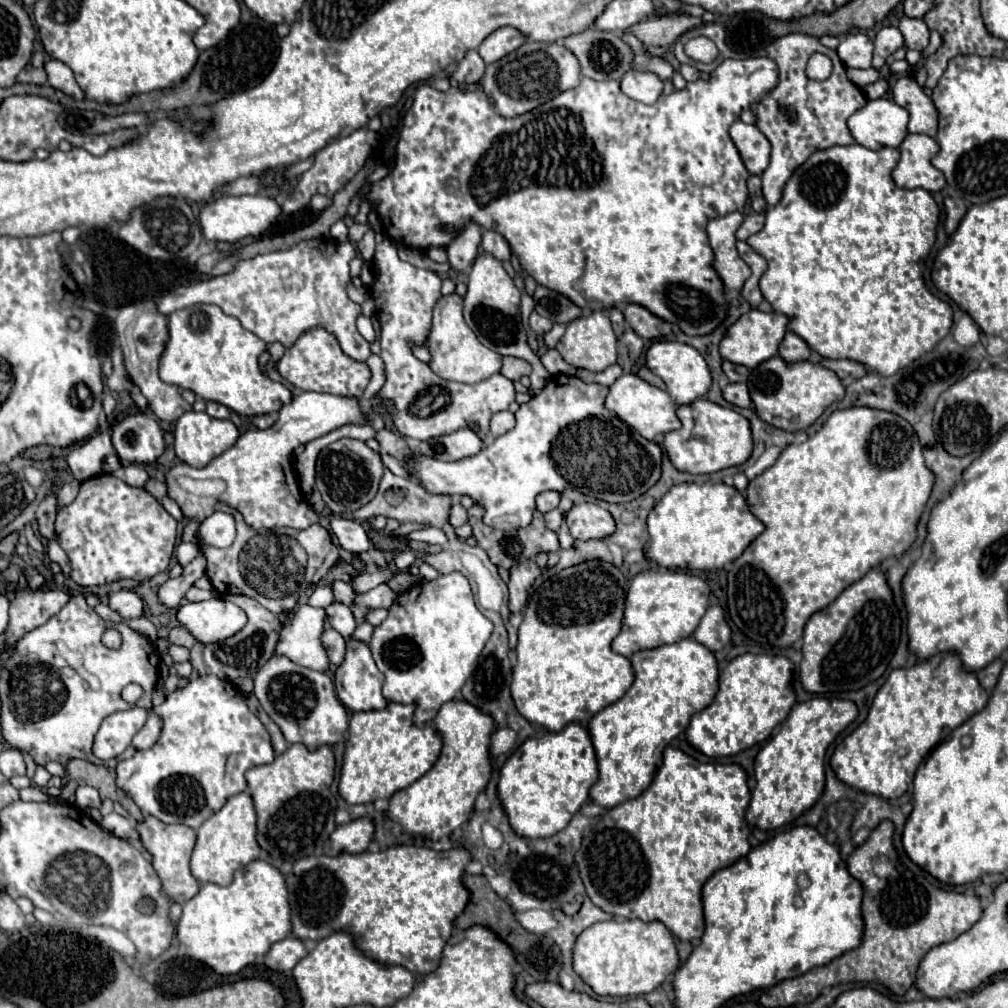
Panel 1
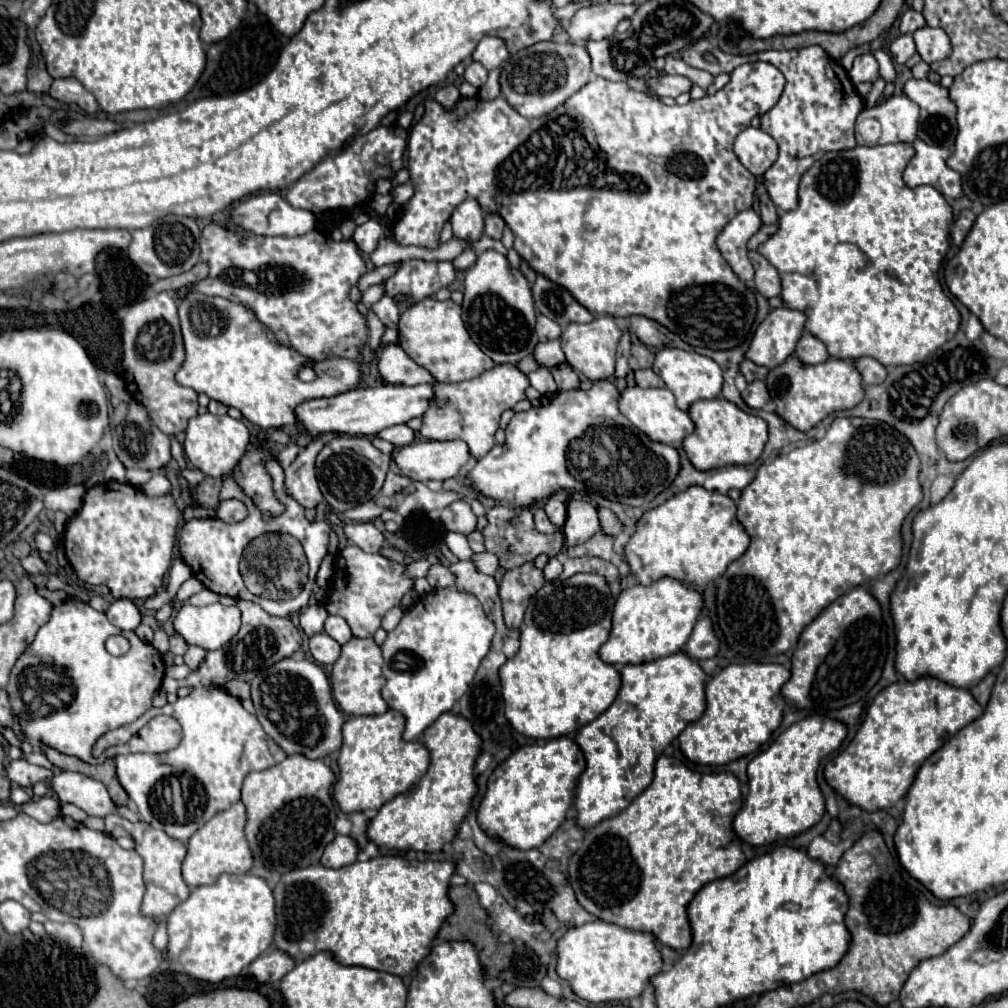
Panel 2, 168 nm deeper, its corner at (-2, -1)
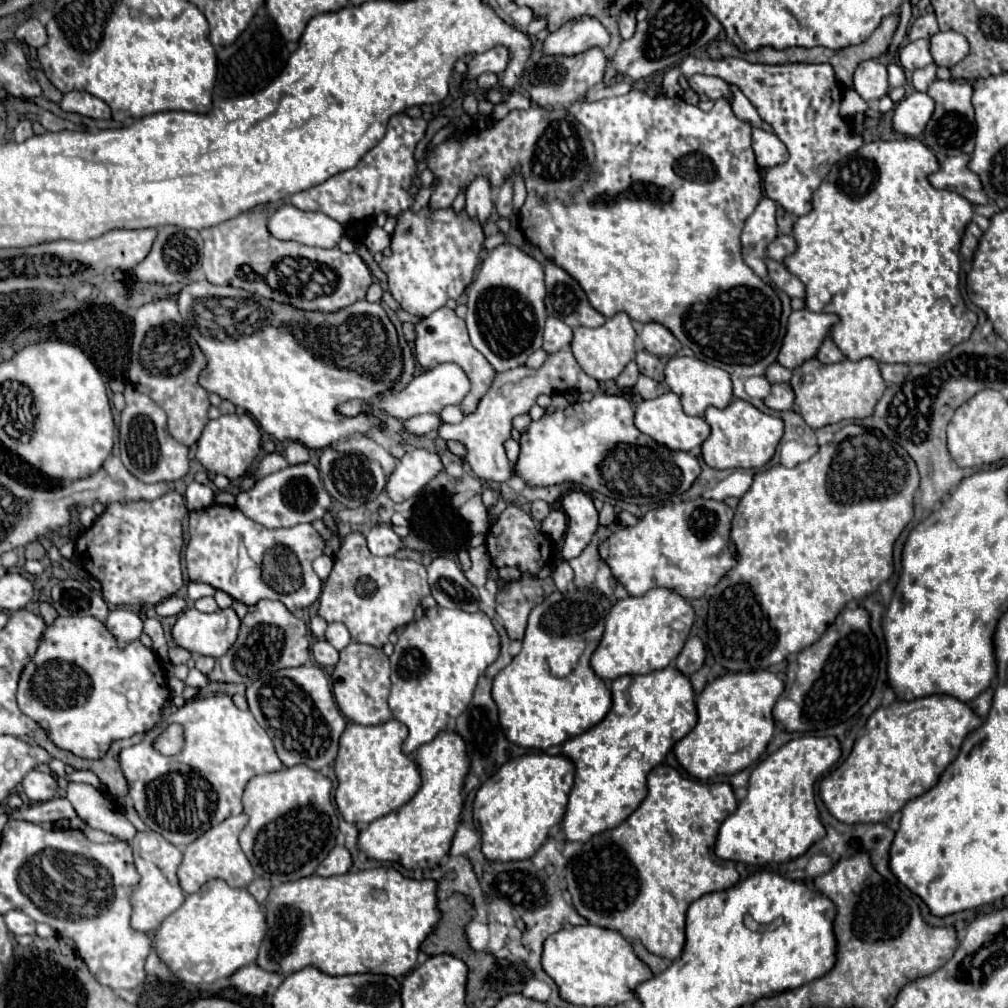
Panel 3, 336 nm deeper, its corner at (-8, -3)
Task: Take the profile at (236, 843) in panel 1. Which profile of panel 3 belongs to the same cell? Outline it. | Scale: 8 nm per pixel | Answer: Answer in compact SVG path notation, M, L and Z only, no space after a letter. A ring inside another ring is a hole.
M245 813L229 817L223 823L211 827L207 833L203 833L199 839L195 839L191 845L185 847L183 861L177 869L179 887L183 889L183 893L199 891L199 887L209 879L225 879L227 885L237 887L237 889L249 887L249 883L253 881L253 869L251 869L251 865L249 865L249 861L247 861L247 857L241 851L239 841L237 841L237 837L245 825L247 825Z

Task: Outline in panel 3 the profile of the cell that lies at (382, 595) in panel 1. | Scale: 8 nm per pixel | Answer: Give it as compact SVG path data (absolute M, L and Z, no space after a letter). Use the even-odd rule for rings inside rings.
M353 531L341 539L341 547L333 555L333 571L319 597L319 617L327 623L343 623L353 641L381 649L395 629L405 627L413 619L415 609L425 595L429 595L429 585L421 563L371 555L363 533Z

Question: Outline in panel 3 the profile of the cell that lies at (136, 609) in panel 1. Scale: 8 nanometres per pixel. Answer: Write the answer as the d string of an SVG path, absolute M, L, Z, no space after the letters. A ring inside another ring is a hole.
M115 607L109 613L105 627L111 631L111 635L115 635L117 645L125 647L127 643L133 643L139 639L141 631L143 631L143 621L139 619L137 613L123 609L123 607Z

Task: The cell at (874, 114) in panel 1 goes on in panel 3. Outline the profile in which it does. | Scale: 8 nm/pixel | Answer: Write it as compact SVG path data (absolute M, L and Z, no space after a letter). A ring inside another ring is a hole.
M911 93L909 97L895 105L893 115L895 131L909 137L919 137L925 131L925 125L931 119L933 109L935 101L927 93Z

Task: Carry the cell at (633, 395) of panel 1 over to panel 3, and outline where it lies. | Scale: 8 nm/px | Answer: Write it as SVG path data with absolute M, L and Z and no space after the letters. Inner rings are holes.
M667 391L665 395L651 399L651 401L641 401L637 411L635 411L635 425L639 431L645 435L653 437L659 445L665 445L673 451L691 451L695 447L701 447L703 441L709 437L711 427L703 417L689 417L681 409L681 401L673 391Z

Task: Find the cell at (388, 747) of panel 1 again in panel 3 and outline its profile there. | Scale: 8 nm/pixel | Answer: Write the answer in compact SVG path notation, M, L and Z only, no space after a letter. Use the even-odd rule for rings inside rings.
M389 719L381 725L363 727L357 723L347 723L341 739L339 739L339 753L335 759L335 775L337 775L337 789L335 789L335 803L339 813L347 823L371 823L375 819L381 819L389 815L391 811L403 807L421 787L421 775L409 757L401 753L401 745L407 737L407 727L395 719Z

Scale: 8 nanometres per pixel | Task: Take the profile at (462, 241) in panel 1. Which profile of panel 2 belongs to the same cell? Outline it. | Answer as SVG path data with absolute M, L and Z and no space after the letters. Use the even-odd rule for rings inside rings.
M467 199L463 201L451 215L453 237L461 241L479 241L483 237L483 213L477 201Z

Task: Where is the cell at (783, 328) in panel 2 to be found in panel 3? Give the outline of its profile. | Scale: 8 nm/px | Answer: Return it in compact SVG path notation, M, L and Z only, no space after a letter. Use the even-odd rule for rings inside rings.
M793 311L777 361L787 369L795 369L813 359L835 323L839 323L839 317L831 313Z

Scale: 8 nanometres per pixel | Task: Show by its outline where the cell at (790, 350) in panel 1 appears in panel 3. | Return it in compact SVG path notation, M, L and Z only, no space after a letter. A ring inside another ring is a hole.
M827 337L827 339L823 341L819 353L817 353L817 359L819 359L821 363L837 363L837 361L843 361L845 355L837 349L837 345L833 343L833 339Z

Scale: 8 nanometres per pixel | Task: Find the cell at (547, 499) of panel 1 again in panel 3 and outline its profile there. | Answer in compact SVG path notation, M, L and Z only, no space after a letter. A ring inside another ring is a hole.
M553 509L547 519L541 521L541 531L553 541L553 543L559 543L565 535L565 527L567 527L567 519L565 519L565 513L561 509Z

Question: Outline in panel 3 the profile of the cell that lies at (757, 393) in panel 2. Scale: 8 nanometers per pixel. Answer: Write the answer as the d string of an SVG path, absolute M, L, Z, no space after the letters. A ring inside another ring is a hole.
M777 383L771 389L771 395L765 399L765 405L777 411L787 411L795 407L795 393L791 393L789 383Z

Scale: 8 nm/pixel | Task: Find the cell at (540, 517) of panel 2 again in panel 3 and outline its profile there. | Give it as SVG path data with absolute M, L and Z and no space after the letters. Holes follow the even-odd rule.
M533 501L531 503L531 517L535 519L535 521L543 521L547 515L549 515L549 505L545 503L545 501Z

